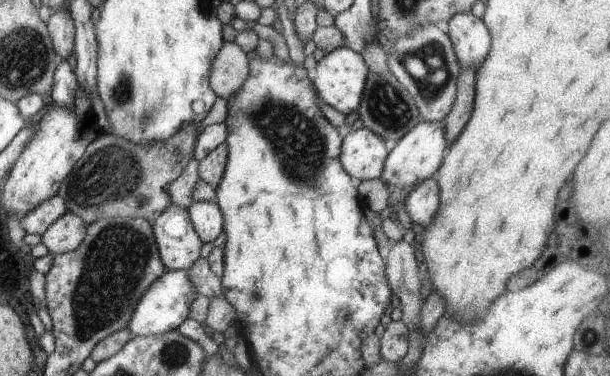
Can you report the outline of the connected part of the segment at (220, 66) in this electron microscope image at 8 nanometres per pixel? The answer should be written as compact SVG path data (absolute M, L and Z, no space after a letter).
M224 42L210 63L208 82L217 97L228 100L242 86L248 72L247 55L233 42Z

